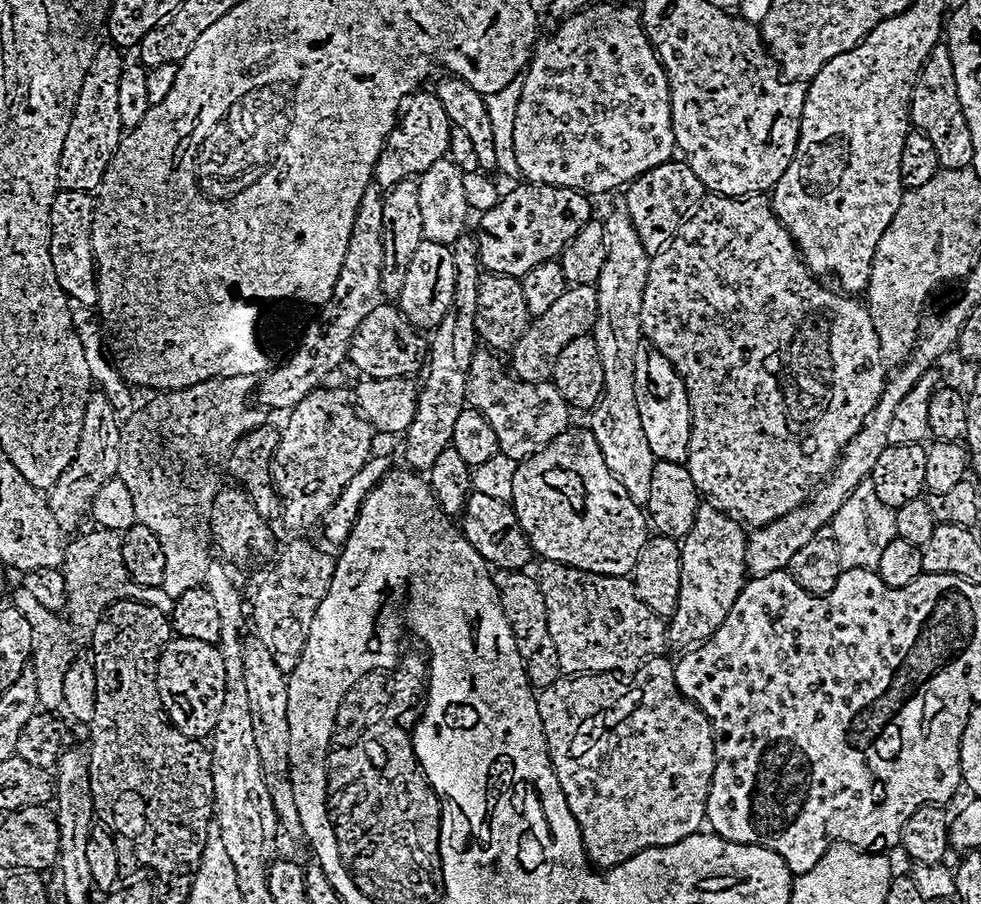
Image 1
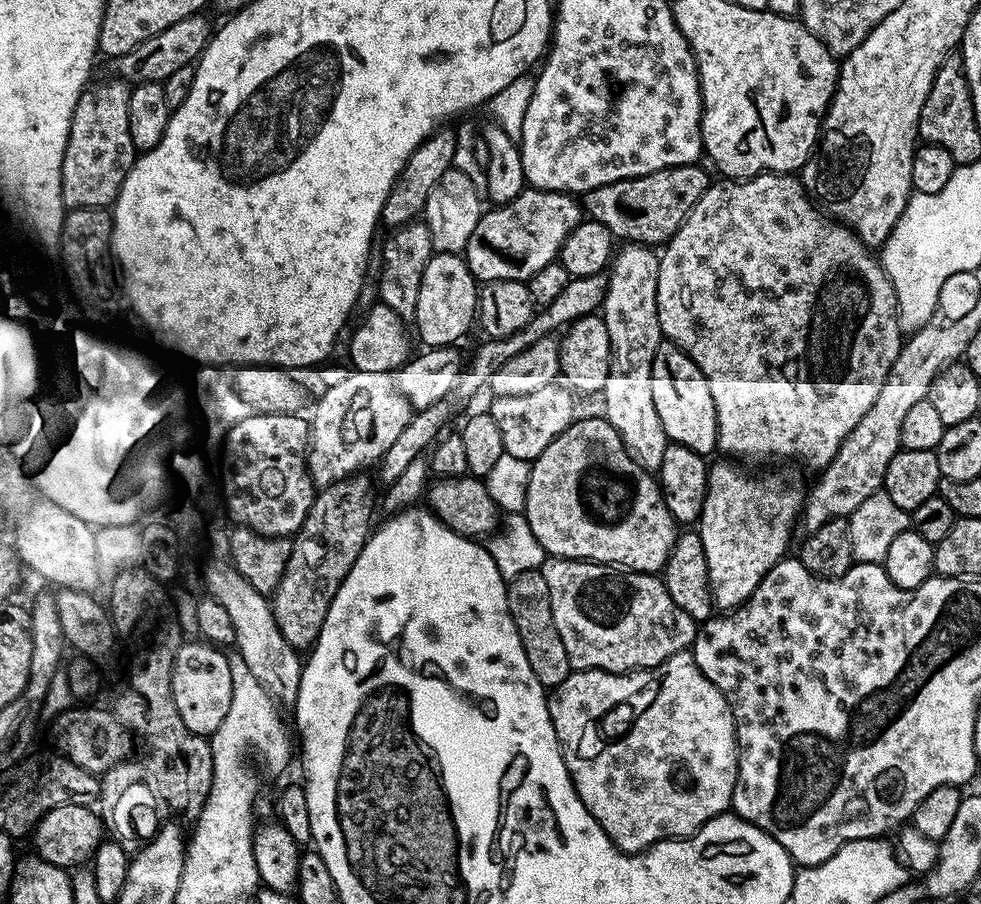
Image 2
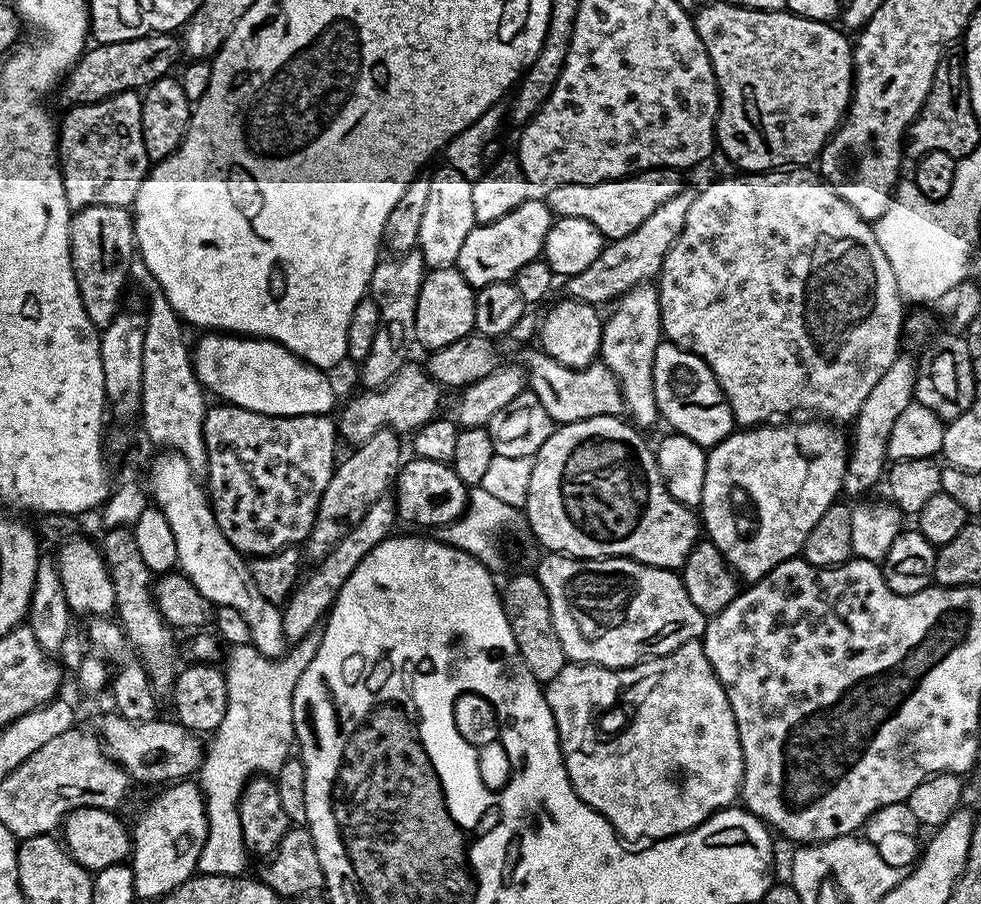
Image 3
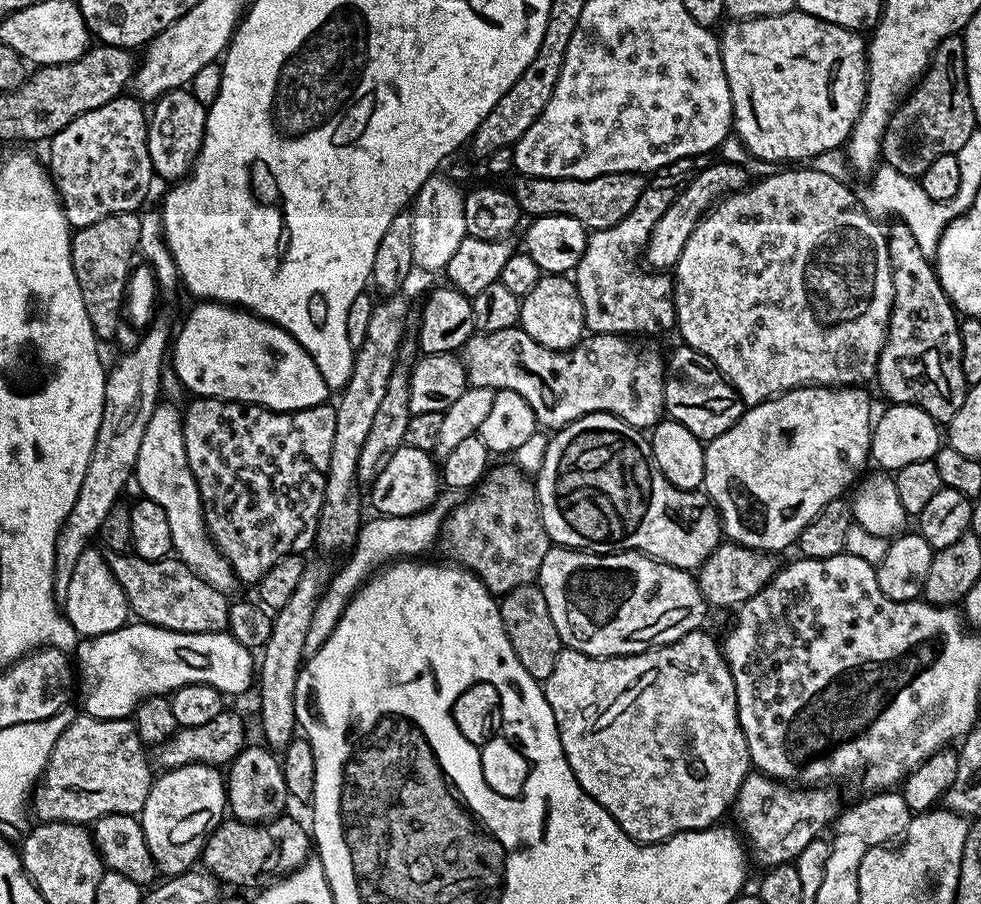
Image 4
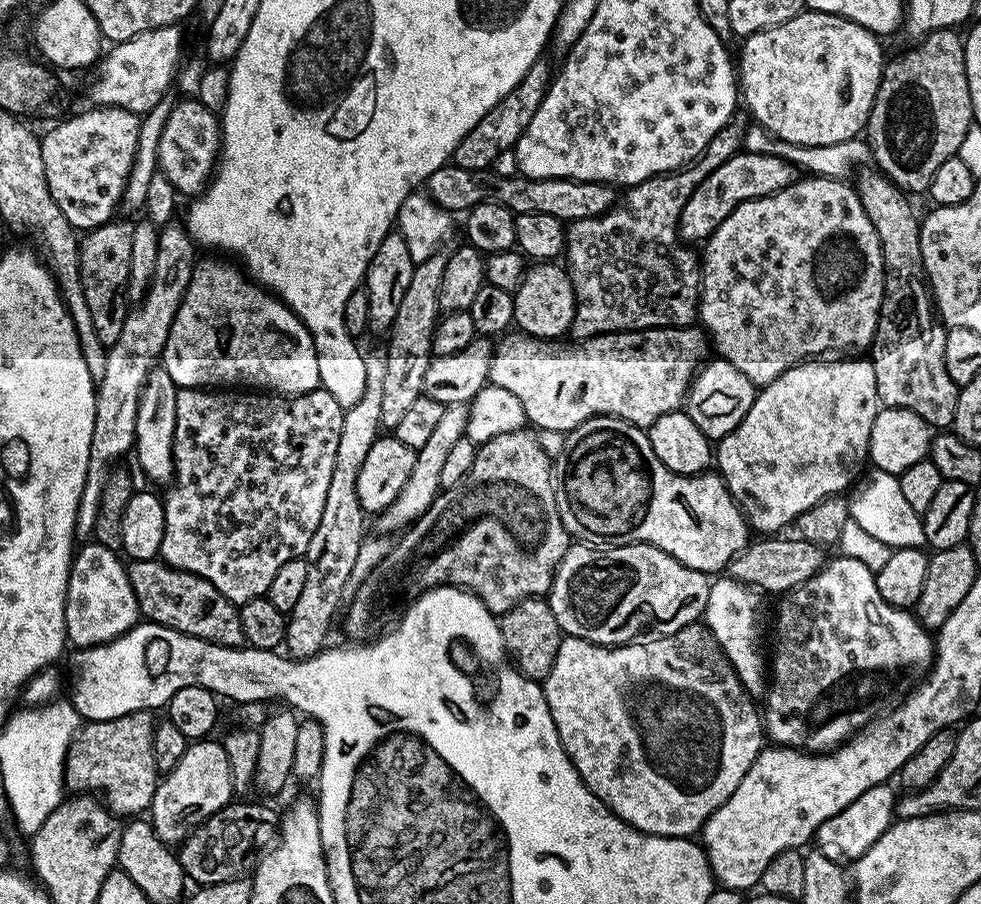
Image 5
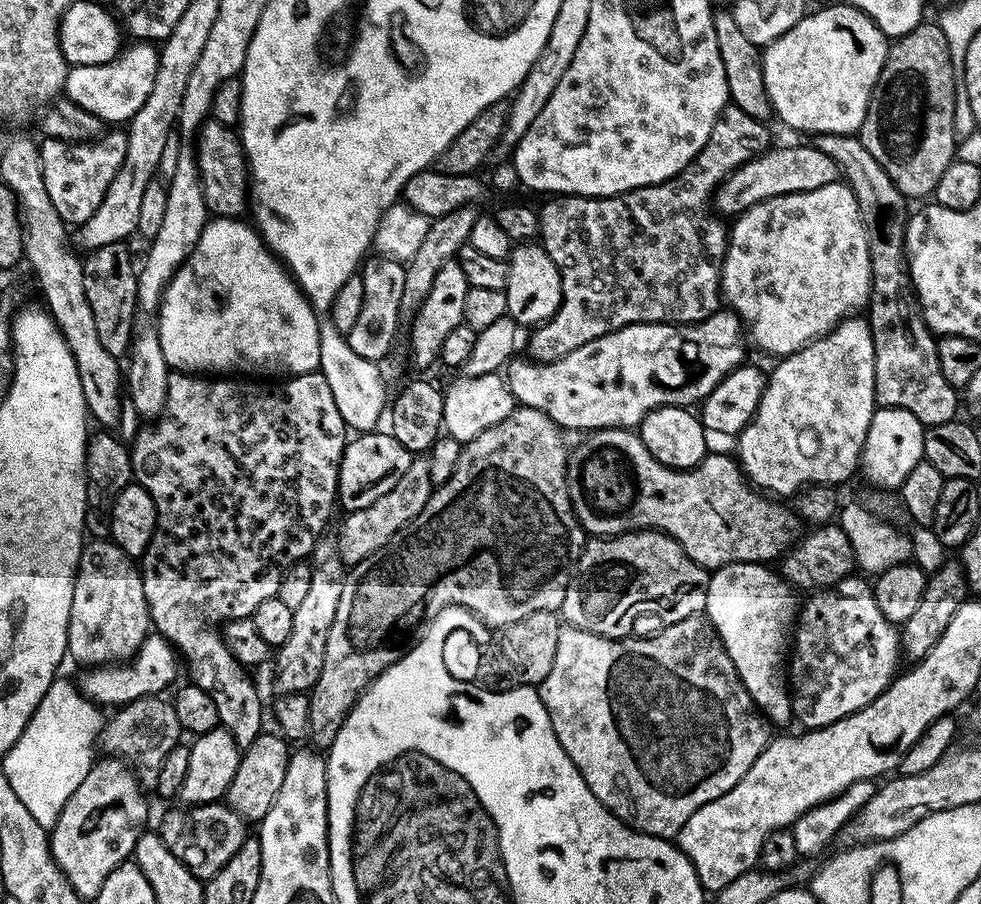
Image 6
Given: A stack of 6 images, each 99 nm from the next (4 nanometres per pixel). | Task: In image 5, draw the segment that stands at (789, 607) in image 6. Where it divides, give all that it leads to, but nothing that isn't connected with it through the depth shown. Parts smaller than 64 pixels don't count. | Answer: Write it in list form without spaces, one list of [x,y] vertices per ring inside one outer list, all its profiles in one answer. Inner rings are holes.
[[[716,578],[711,581],[708,589],[708,605],[704,607],[703,615],[714,638],[718,638],[726,658],[734,666],[742,686],[753,698],[763,697],[770,683],[766,644],[760,641],[760,635],[764,632],[764,624],[760,621],[760,599],[761,593],[746,584],[731,578]]]

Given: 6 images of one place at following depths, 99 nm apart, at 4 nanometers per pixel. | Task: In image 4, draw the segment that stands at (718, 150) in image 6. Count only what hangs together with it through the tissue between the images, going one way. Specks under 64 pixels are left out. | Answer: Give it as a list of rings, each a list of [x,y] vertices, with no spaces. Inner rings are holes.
[[[645,187],[642,198],[618,222],[609,228],[595,229],[589,235],[586,254],[582,254],[582,262],[578,262],[574,273],[574,283],[578,290],[578,298],[582,298],[582,310],[584,311],[584,327],[592,334],[629,334],[628,332],[664,332],[675,329],[676,326],[676,307],[674,306],[674,280],[671,275],[665,274],[660,270],[647,270],[643,272],[640,269],[639,260],[645,255],[648,247],[648,239],[658,226],[658,218],[666,214],[670,206],[673,189]]]

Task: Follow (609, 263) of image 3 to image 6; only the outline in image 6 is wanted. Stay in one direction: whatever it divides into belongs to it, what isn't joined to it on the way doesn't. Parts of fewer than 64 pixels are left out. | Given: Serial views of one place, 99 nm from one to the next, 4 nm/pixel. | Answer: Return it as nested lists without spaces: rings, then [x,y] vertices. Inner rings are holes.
[[[792,144],[789,148],[769,147],[768,151],[747,160],[742,166],[738,166],[726,179],[719,184],[714,193],[714,208],[721,217],[735,218],[748,208],[758,206],[758,202],[766,202],[770,198],[778,198],[786,194],[798,194],[818,190],[818,186],[830,186],[841,179],[840,167],[823,150],[808,144]]]

